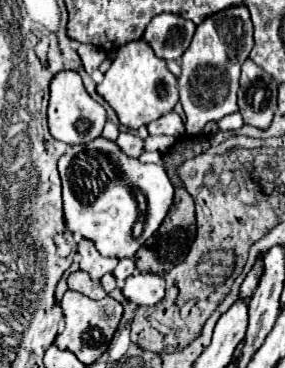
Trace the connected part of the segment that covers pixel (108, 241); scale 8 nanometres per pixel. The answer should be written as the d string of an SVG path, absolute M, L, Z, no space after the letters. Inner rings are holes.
M103 137L85 145L75 145L59 159L59 175L63 183L63 215L71 233L89 239L105 257L135 257L137 249L159 229L173 203L173 185L161 165L145 165L119 151L119 147Z

